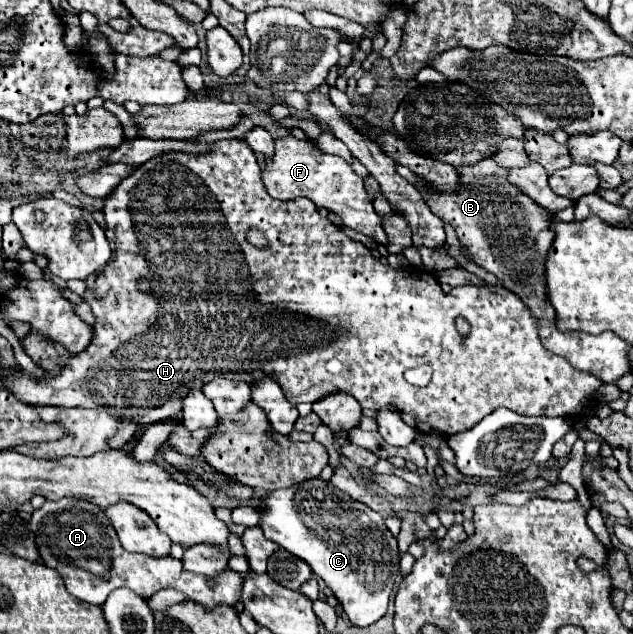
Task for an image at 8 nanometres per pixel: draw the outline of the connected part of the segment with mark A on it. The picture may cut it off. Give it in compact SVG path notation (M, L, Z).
M62 498L56 502L46 500L44 506L32 514L32 524L36 526L36 542L42 562L48 568L58 570L66 582L66 590L86 604L102 606L108 594L116 588L130 588L142 598L150 598L162 588L174 588L186 592L188 600L202 604L206 610L212 610L218 604L228 604L232 608L238 604L242 590L240 574L224 572L216 576L216 584L210 588L204 576L184 570L182 562L172 556L154 558L126 552L102 508L92 502L80 498Z

